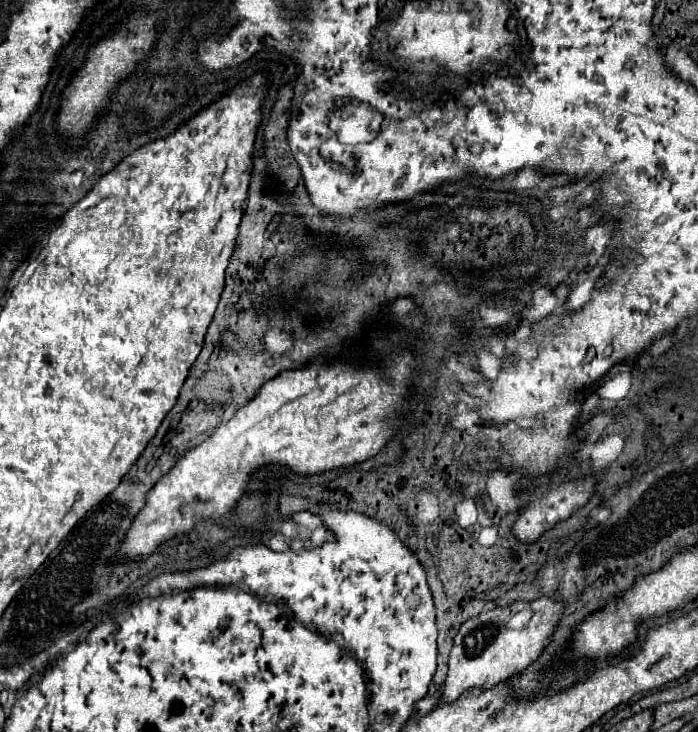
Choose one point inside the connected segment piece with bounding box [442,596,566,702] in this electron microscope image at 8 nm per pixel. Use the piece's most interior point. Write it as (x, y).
(499, 643)

